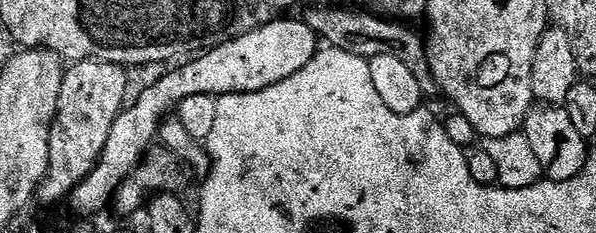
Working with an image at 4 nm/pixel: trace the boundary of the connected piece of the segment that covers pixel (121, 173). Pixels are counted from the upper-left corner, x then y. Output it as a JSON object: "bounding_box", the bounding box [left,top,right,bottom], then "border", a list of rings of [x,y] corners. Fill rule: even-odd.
{"bounding_box":[68,17,320,215],"border":[[[283,17],[274,19],[260,29],[252,29],[252,33],[244,33],[244,37],[230,39],[219,47],[203,50],[197,57],[187,58],[183,67],[160,76],[151,87],[146,87],[139,93],[134,104],[131,102],[118,114],[98,163],[68,196],[71,209],[78,215],[94,215],[108,207],[118,191],[118,186],[128,176],[133,175],[143,155],[155,142],[158,124],[183,100],[197,95],[217,97],[268,89],[292,77],[292,73],[300,73],[300,69],[304,69],[304,65],[308,65],[308,61],[312,61],[312,57],[319,50],[320,38],[312,28],[302,23],[301,18]]]}

